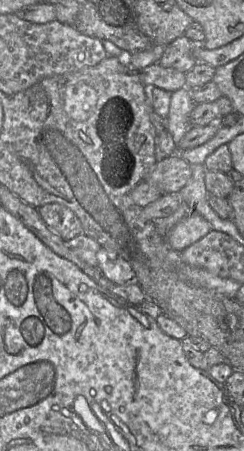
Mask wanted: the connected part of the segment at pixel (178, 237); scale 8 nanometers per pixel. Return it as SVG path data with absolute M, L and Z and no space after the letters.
M192 213L175 224L166 235L172 250L181 252L212 230L210 223L198 213Z

